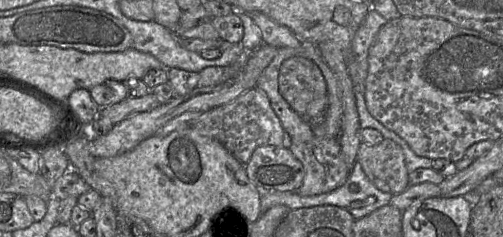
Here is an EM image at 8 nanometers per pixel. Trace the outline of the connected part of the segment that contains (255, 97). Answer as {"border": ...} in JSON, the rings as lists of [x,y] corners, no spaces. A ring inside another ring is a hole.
{"border":[[[250,89],[233,101],[203,112],[189,128],[211,138],[225,147],[241,164],[250,160],[254,150],[261,145],[285,146],[285,131],[267,94],[259,89]]]}

